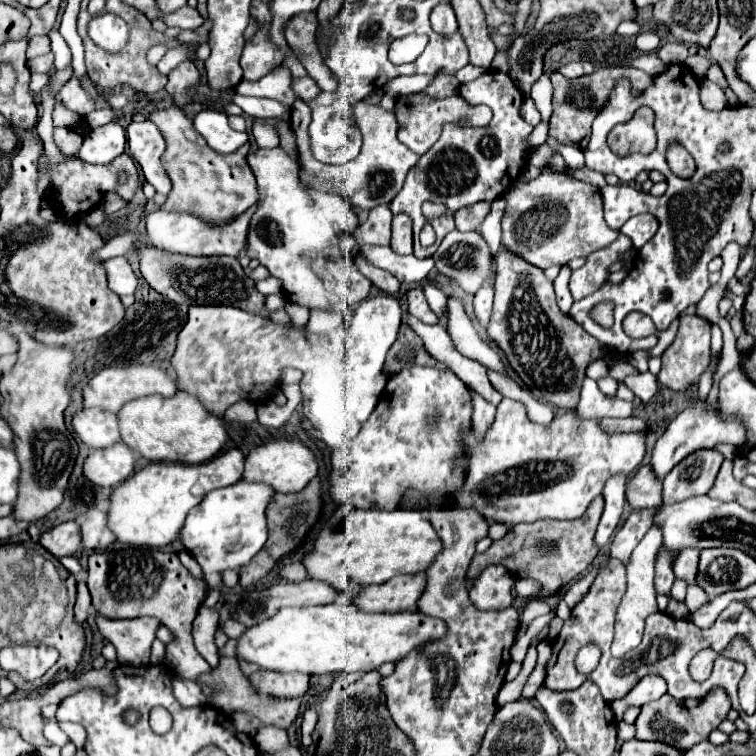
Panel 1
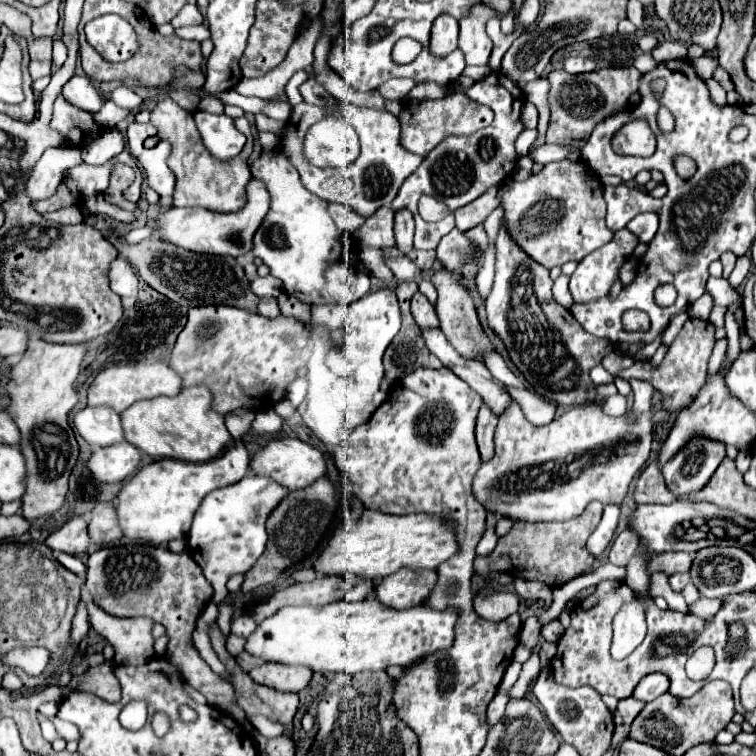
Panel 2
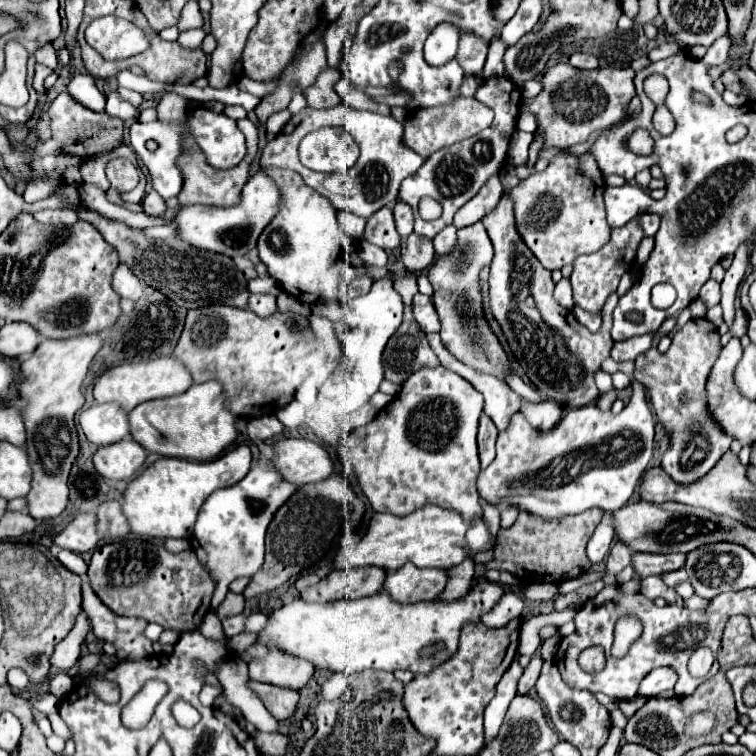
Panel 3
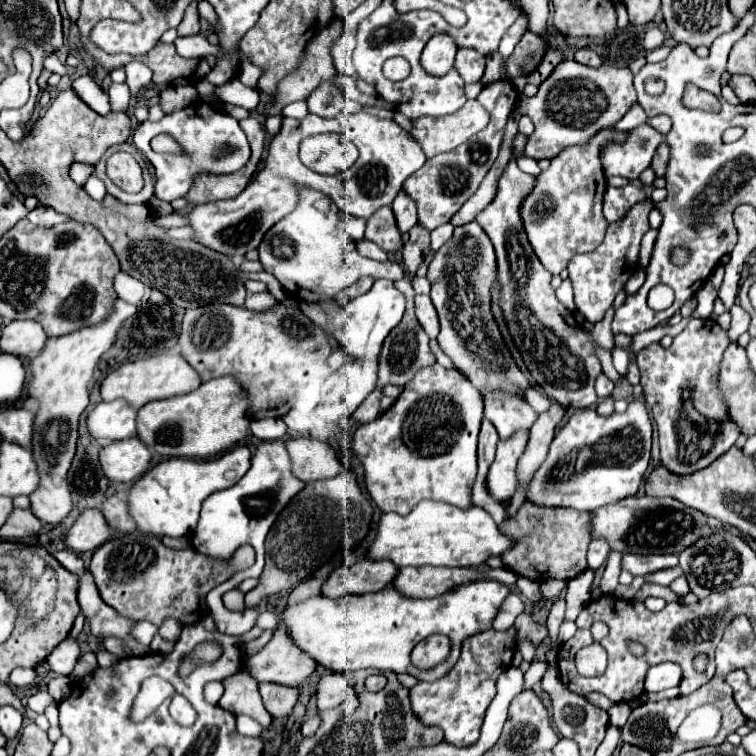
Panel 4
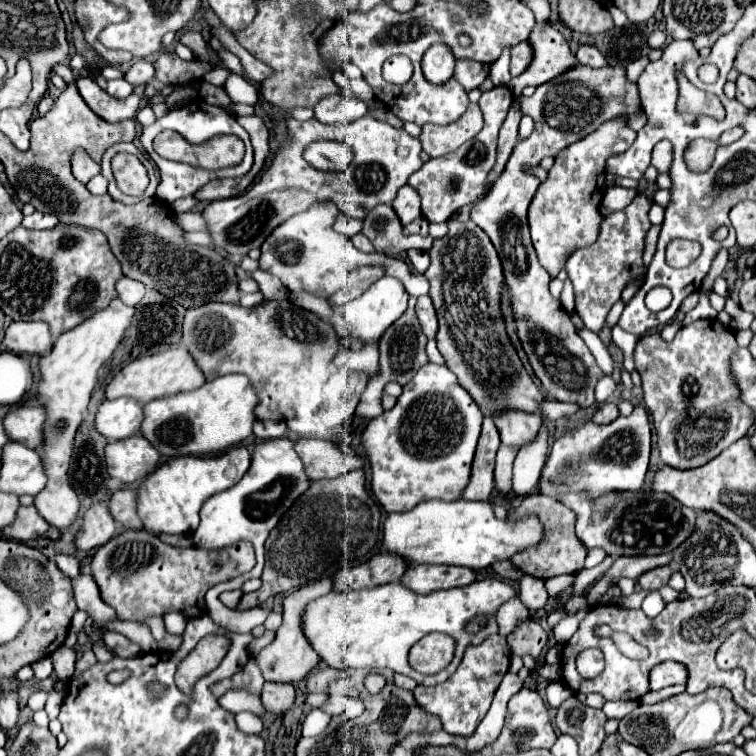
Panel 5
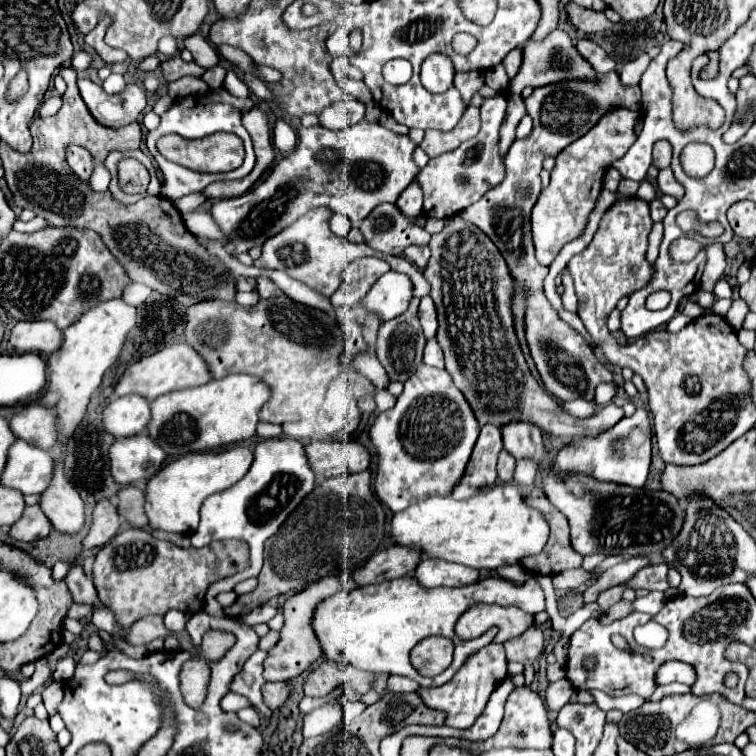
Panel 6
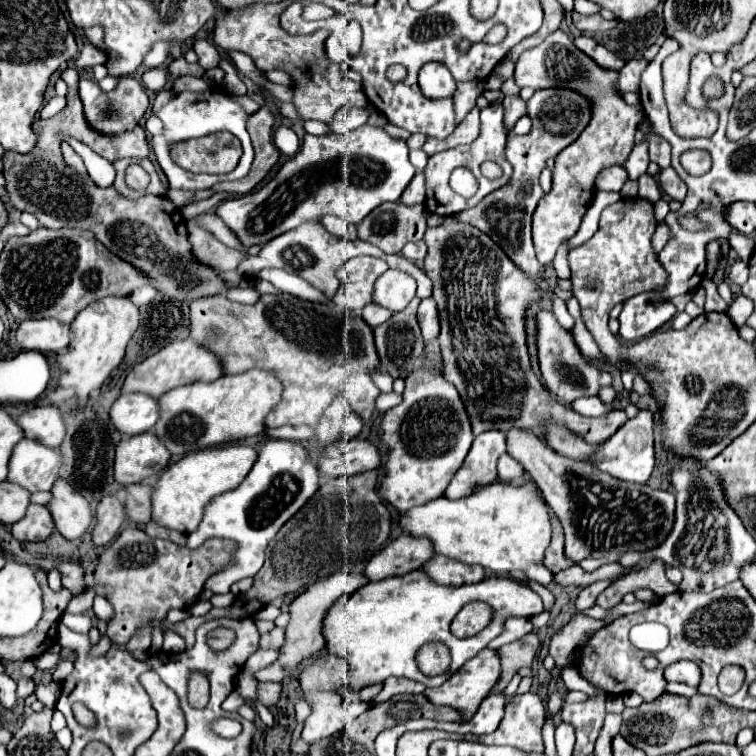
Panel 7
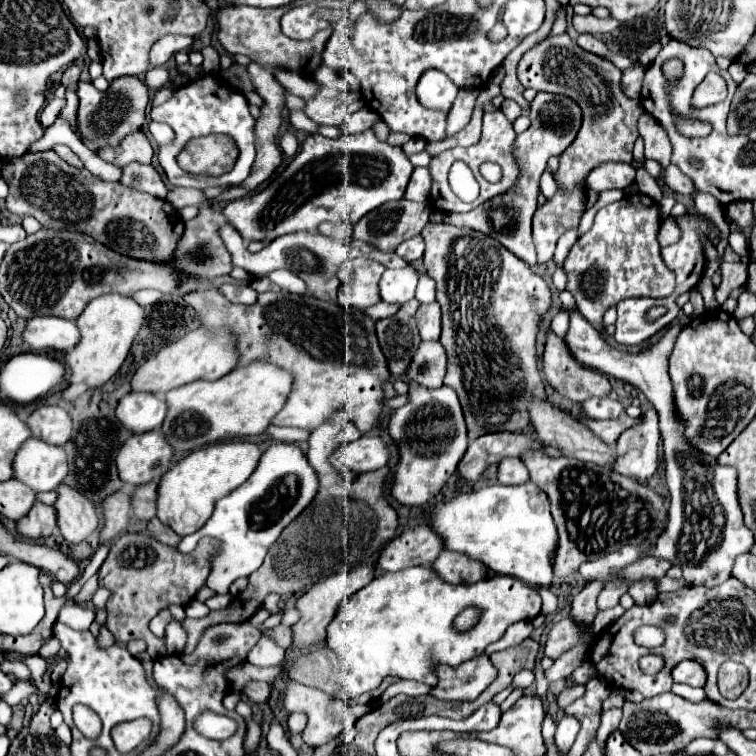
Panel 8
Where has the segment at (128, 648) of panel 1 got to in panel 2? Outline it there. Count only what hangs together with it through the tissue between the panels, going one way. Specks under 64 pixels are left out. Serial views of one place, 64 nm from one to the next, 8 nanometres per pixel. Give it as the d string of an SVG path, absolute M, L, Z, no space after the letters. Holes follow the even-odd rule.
M92 598L86 600L86 608L90 614L92 628L104 636L116 650L114 662L116 664L146 664L154 658L152 646L152 620L148 618L118 618L108 616L108 612L100 610Z

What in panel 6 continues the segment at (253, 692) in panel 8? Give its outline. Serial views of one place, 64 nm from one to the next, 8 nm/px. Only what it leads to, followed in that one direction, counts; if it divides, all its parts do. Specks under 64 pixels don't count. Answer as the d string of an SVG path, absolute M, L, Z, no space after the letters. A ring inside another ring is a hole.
M266 682L262 686L262 696L268 708L280 708L288 698L288 686L284 682Z

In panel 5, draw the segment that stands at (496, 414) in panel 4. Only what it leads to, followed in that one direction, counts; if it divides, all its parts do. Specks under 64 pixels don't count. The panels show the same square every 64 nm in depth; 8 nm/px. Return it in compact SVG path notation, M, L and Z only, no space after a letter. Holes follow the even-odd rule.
M524 412L500 414L494 418L494 422L500 432L502 444L514 446L518 450L532 444L542 428L542 420L538 414L524 414Z

